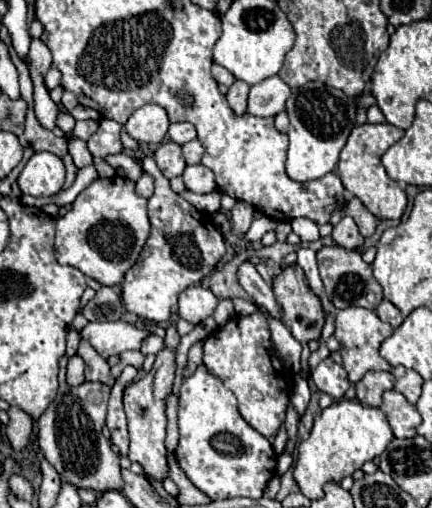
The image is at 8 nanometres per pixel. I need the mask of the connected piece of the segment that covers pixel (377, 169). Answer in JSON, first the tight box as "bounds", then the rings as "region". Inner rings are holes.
{"bounds":[337,123,407,221],"region":[[[383,123],[383,125],[359,125],[351,131],[341,155],[339,155],[339,165],[337,165],[337,175],[343,183],[343,187],[353,193],[357,199],[363,201],[363,205],[367,207],[369,213],[373,213],[377,219],[393,219],[393,221],[399,221],[403,211],[405,211],[405,205],[407,205],[407,195],[405,191],[401,189],[401,185],[397,181],[393,181],[387,173],[385,173],[385,167],[381,165],[381,157],[383,153],[393,145],[397,143],[401,137],[403,137],[403,129],[397,129],[389,123]]]}

